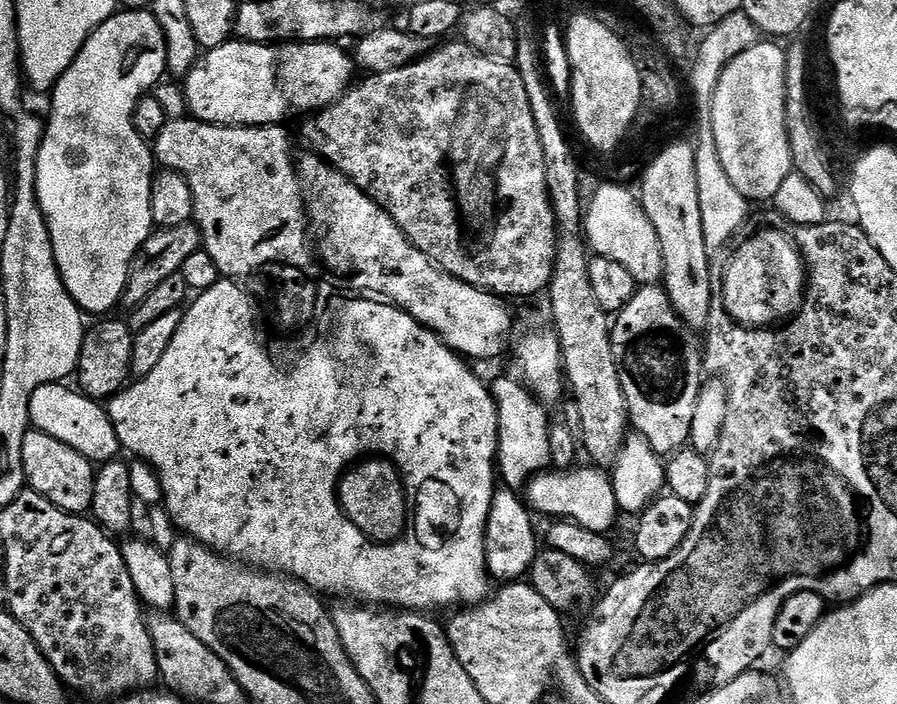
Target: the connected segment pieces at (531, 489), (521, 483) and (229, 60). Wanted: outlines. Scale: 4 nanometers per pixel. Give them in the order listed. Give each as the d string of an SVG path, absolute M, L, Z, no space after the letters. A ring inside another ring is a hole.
M575 466L567 471L552 470L547 474L537 475L534 482L529 483L526 488L526 500L531 511L559 518L561 521L572 521L597 533L611 533L611 528L616 524L616 516L618 517L612 478L603 467L589 467Z
M498 378L491 381L490 387L499 412L498 474L505 485L513 490L520 490L551 465L552 424L550 419L548 420L545 405L539 402L521 381Z
M239 38L205 51L188 71L182 87L188 99L189 113L203 124L225 126L276 126L291 112L311 113L332 104L343 96L353 83L354 60L336 42L281 42L278 44L248 44Z

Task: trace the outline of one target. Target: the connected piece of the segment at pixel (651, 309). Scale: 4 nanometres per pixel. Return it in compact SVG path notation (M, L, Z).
M660 284L643 285L637 291L636 297L621 312L615 313L611 335L631 427L644 436L646 442L650 442L650 446L658 455L667 458L673 452L680 451L692 438L694 410L698 406L698 394L702 387L701 341L696 341L697 333L676 313L668 293Z

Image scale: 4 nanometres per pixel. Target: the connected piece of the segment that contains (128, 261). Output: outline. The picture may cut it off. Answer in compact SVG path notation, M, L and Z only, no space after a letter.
M120 10L117 11L115 16L111 16L106 22L102 22L102 26L98 26L90 34L90 38L86 38L86 42L82 46L82 50L78 50L78 58L74 58L74 62L67 68L62 74L62 78L56 83L55 88L52 89L50 93L50 99L52 99L52 113L47 114L46 123L44 125L44 137L41 142L41 149L38 150L37 158L37 198L38 202L41 204L42 214L45 215L46 226L49 227L50 238L52 239L54 246L54 258L56 259L56 265L60 271L60 277L62 282L66 286L66 290L74 298L74 302L80 307L81 312L85 314L91 314L91 312L104 312L100 314L108 314L115 304L119 305L124 298L124 291L128 285L128 275L132 273L134 267L134 261L140 254L140 247L148 240L148 237L152 235L154 231L154 225L152 223L152 215L150 214L150 194L152 193L152 178L154 175L154 152L150 147L149 141L144 140L138 134L138 130L134 126L134 110L136 109L136 103L140 101L144 96L149 95L155 89L156 85L161 83L165 79L166 73L168 71L168 63L166 62L166 38L164 37L164 31L162 26L158 26L158 22L153 18L151 11L148 10Z

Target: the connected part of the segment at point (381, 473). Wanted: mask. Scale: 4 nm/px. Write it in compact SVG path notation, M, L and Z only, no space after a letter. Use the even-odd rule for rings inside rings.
M366 458L349 467L337 485L337 500L350 520L375 543L391 543L407 529L404 483L395 464L386 458Z

